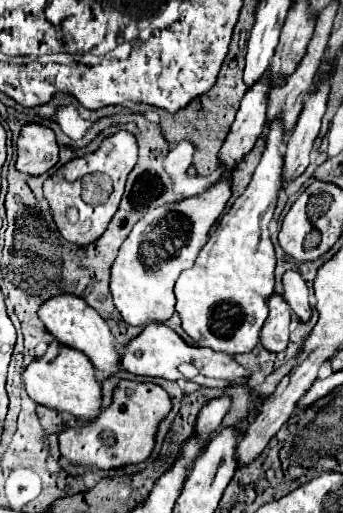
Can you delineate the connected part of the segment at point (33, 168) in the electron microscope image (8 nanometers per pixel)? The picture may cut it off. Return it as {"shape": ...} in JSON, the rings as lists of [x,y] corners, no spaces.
{"shape":[[[30,122],[22,126],[16,140],[16,170],[24,174],[44,174],[58,162],[56,134],[42,124]]]}

